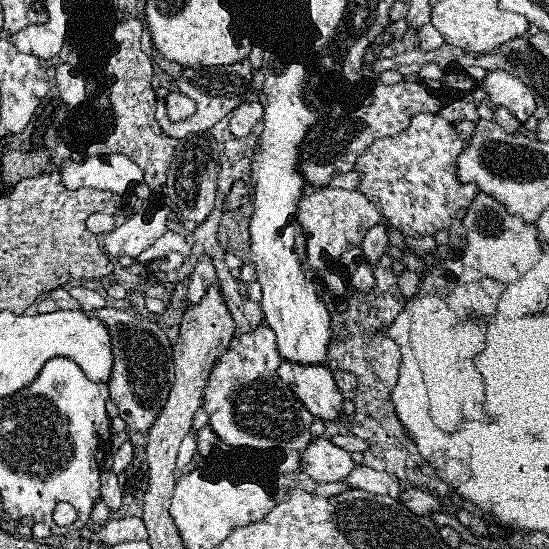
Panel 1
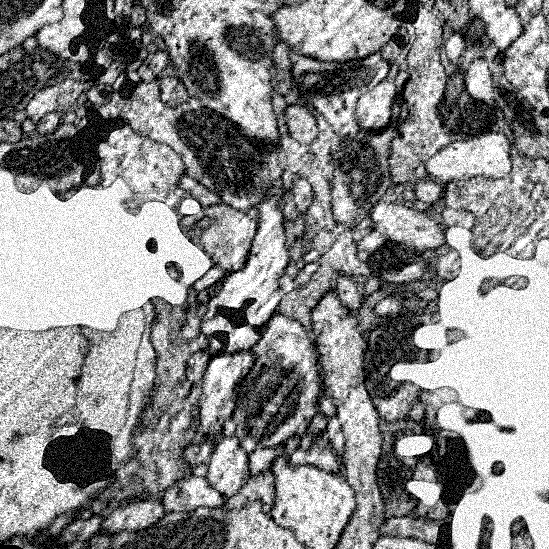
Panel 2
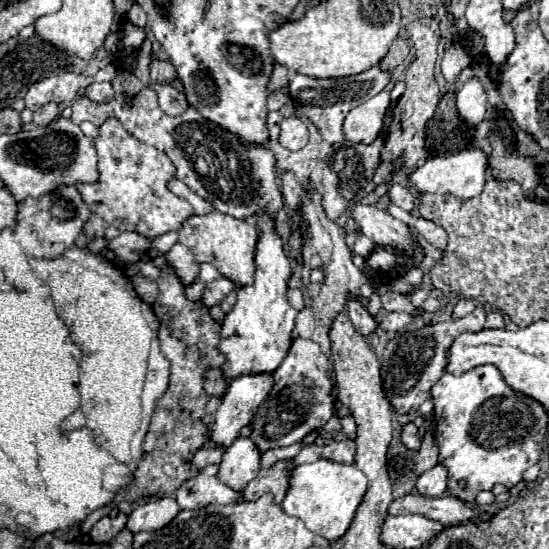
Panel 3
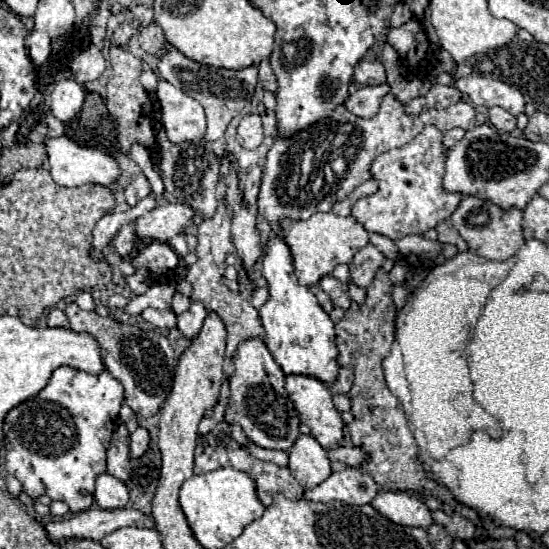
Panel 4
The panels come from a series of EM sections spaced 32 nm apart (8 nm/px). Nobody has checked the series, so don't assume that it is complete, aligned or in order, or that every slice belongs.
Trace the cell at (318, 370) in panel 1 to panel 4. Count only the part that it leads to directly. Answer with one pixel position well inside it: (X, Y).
(313, 401)

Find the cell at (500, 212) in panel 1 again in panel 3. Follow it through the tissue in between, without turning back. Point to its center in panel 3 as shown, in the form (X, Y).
(48, 227)

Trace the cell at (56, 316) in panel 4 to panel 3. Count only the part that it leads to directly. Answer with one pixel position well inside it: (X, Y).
(493, 320)

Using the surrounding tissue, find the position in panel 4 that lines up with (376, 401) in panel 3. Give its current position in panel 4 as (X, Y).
(177, 402)

